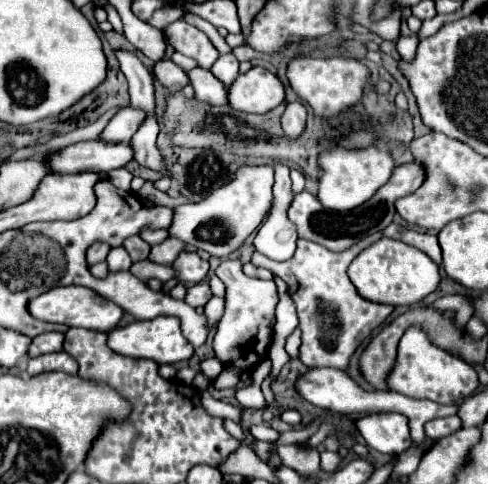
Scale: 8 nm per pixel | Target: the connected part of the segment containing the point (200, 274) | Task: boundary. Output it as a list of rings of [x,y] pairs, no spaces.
[[[181,250],[179,256],[175,258],[175,262],[171,264],[171,268],[177,272],[177,280],[185,282],[185,284],[193,284],[193,282],[201,282],[207,276],[209,270],[209,262],[201,260],[197,256],[197,252],[187,252]]]

